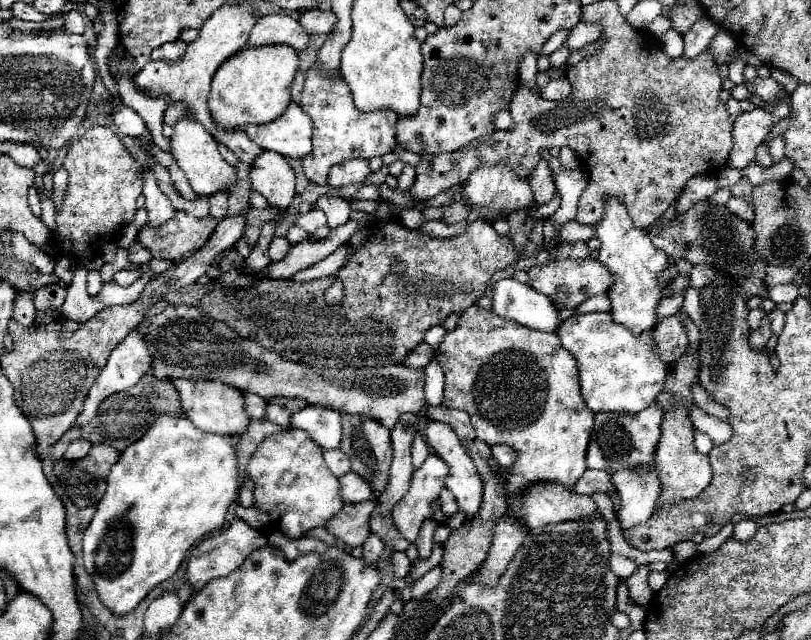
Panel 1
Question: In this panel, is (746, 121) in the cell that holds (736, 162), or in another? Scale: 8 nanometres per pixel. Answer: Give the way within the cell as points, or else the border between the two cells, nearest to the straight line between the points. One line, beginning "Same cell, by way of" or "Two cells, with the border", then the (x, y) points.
Same cell, by way of (745, 154), (738, 127)

